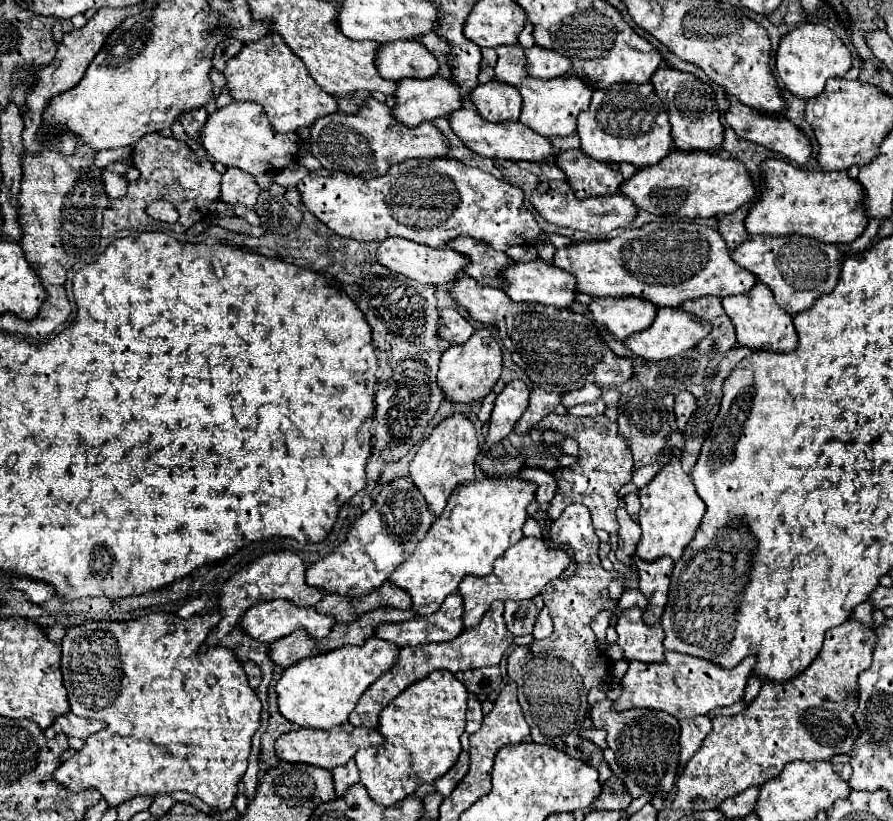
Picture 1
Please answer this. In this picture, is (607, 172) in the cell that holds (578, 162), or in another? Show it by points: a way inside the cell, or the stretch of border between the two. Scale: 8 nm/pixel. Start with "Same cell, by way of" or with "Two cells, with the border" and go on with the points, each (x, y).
Same cell, by way of (593, 167)

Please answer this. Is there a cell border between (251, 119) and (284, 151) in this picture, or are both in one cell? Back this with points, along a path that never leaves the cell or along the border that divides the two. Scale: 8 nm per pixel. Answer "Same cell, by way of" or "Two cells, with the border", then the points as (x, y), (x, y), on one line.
Same cell, by way of (282, 151)

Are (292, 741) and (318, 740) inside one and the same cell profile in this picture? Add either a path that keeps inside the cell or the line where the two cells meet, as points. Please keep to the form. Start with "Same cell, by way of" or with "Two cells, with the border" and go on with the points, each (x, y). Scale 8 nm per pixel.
Same cell, by way of (306, 734)

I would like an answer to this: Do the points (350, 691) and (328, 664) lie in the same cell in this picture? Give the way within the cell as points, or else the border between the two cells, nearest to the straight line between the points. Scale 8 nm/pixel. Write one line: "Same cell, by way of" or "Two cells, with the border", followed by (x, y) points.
Same cell, by way of (340, 679)

